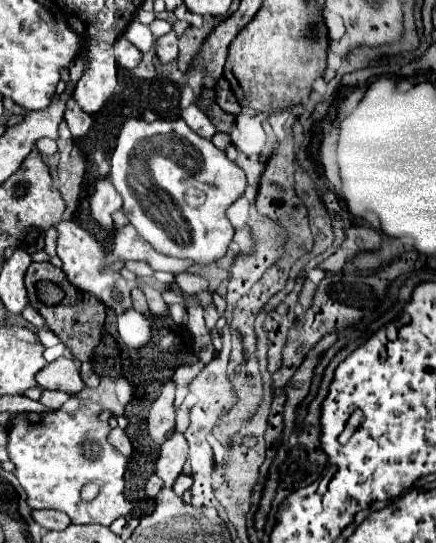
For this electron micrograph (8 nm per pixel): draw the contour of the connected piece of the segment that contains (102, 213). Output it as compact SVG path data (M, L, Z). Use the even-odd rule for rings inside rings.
M102 178L96 182L96 192L90 198L92 216L98 218L102 230L108 234L112 232L112 212L122 208L122 198L112 186L110 178Z

